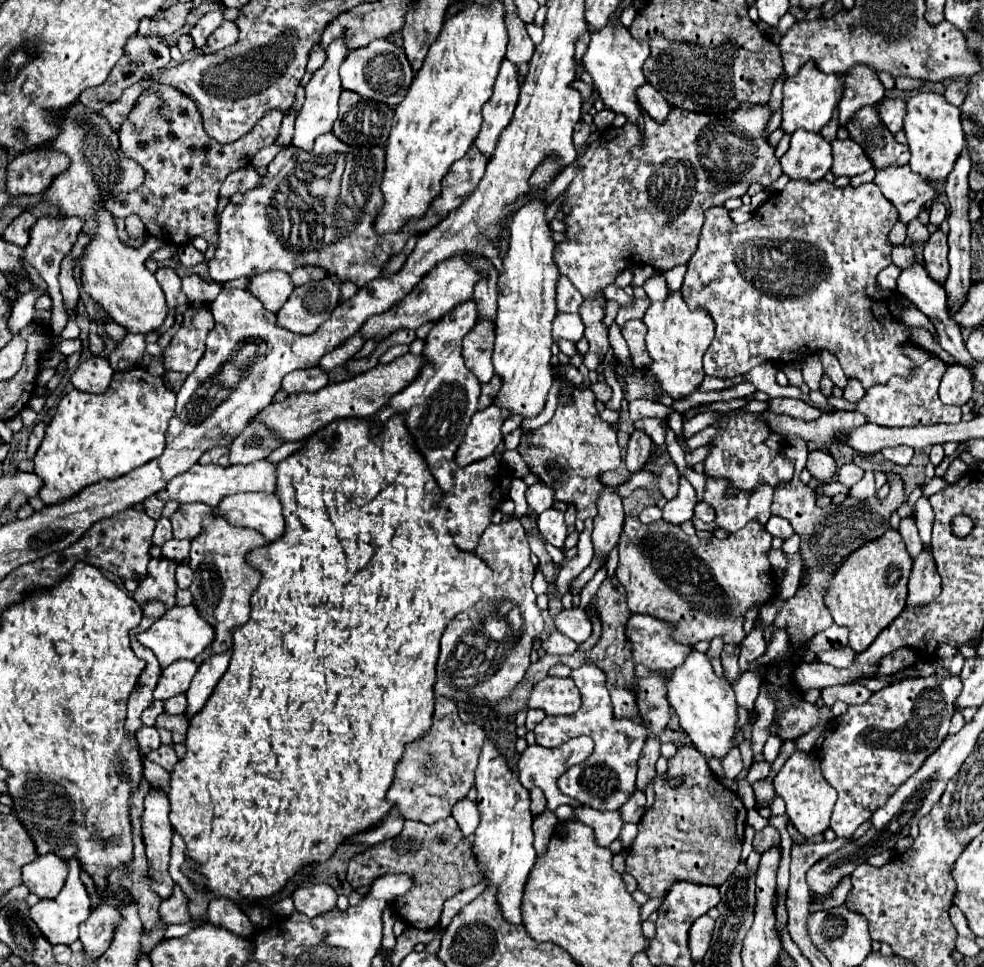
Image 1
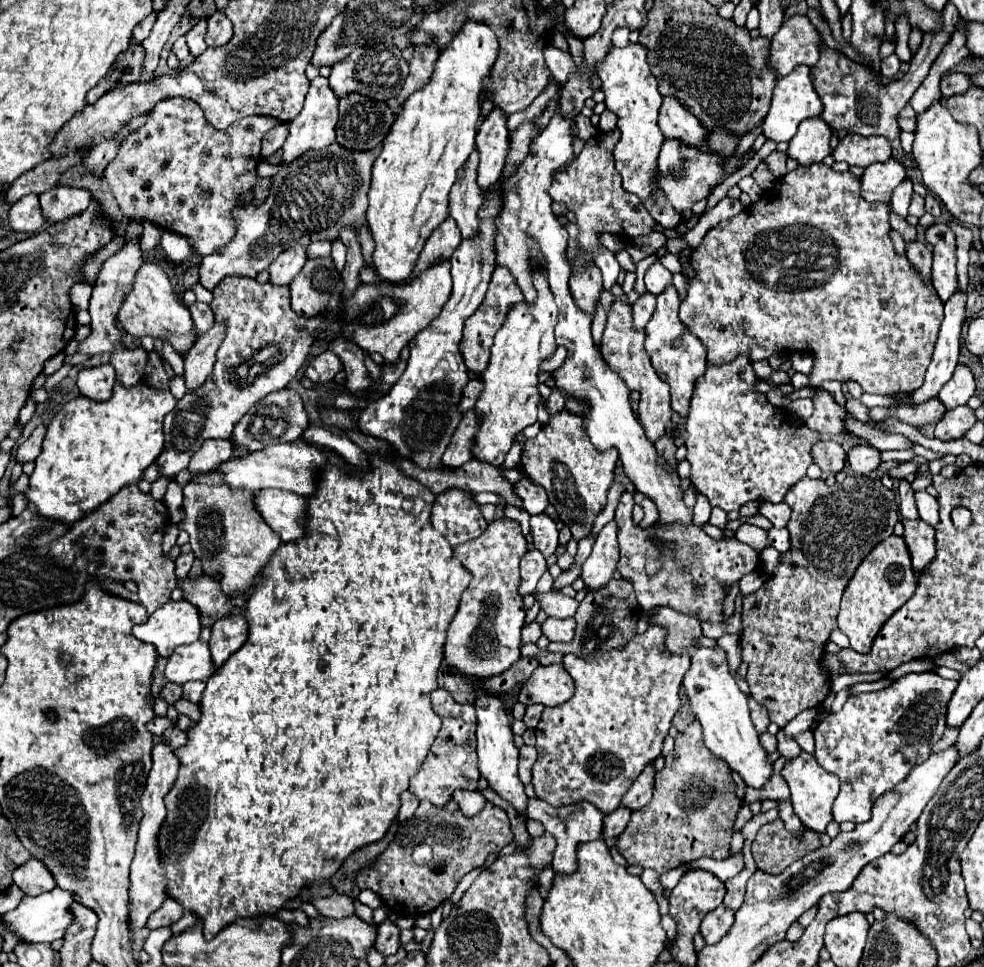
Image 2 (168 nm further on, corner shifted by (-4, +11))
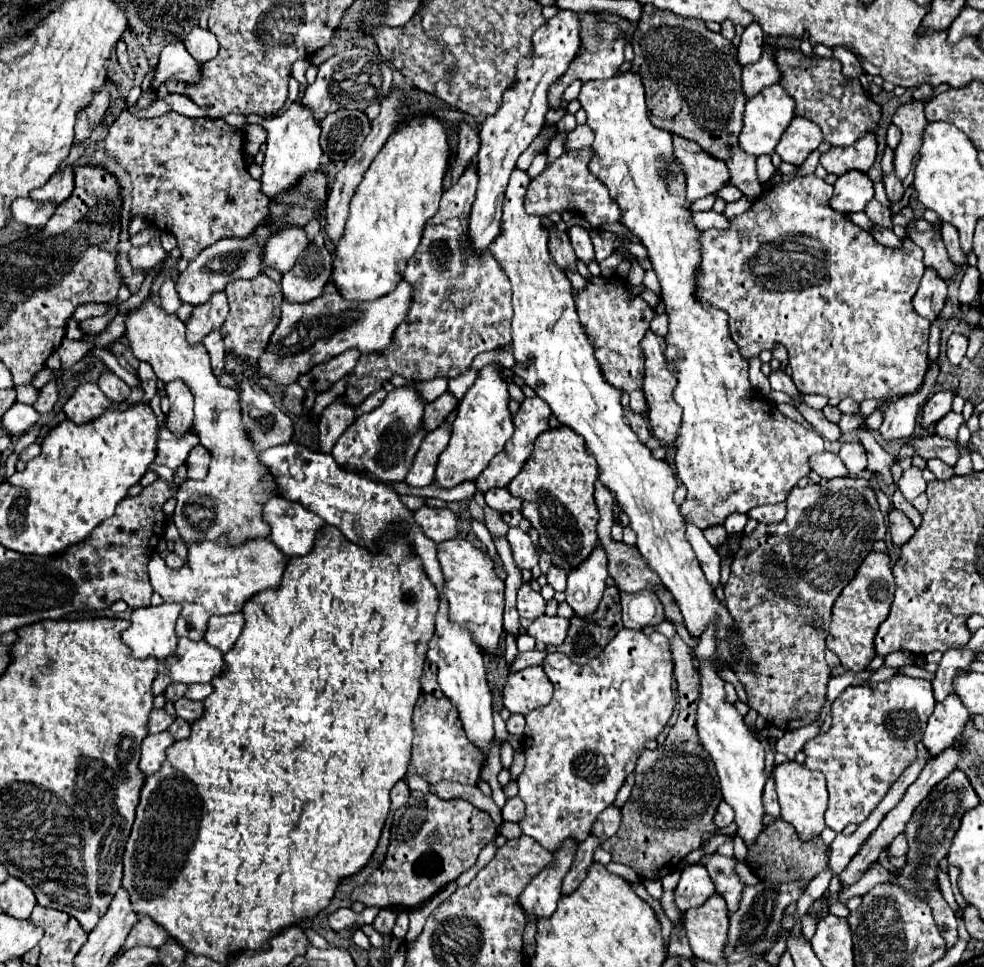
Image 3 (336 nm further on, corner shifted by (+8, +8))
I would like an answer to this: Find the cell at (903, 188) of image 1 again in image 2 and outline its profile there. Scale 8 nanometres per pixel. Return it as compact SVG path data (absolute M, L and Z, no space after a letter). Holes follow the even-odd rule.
M888 159L886 163L872 163L860 177L860 195L866 201L890 203L892 191L900 185L900 181L904 181L904 177L906 167L896 159Z

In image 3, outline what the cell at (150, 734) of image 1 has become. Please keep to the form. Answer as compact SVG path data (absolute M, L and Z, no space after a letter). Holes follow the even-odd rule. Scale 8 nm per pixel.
M152 710L150 718L148 718L148 732L150 734L164 732L172 722L174 722L174 718L168 716L164 710Z

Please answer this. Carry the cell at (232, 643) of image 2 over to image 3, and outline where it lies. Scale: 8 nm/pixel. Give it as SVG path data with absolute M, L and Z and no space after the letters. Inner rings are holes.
M240 612L228 616L212 616L204 640L210 646L218 648L222 654L226 654L236 644L242 628L244 628L244 618Z

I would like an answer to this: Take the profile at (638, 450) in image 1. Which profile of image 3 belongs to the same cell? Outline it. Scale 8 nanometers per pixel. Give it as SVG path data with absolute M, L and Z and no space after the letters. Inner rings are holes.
M612 276L612 282L608 286L588 284L582 292L574 296L574 300L576 300L578 316L582 320L586 334L592 340L594 356L600 362L606 380L614 386L624 386L624 390L630 394L630 408L636 414L646 416L648 404L644 400L644 390L642 390L644 354L640 348L640 340L644 338L654 318L654 310L640 296L632 294L632 290L626 286L626 280L622 280L620 276Z

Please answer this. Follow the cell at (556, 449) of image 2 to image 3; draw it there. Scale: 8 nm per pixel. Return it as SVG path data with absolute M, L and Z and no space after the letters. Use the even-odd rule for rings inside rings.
M568 426L548 428L536 442L530 458L508 490L524 500L522 514L540 534L540 546L550 552L552 564L570 572L598 546L598 510L594 504L594 482L598 480L596 460L586 454L584 440Z

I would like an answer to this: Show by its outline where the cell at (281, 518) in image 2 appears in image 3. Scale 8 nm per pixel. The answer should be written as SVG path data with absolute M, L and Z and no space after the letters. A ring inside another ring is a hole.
M272 496L262 504L262 520L268 522L268 526L272 528L272 542L286 554L286 556L304 556L310 552L310 548L314 546L314 538L320 532L320 528L324 526L324 520L308 510L302 508L302 504L290 502L282 496Z

